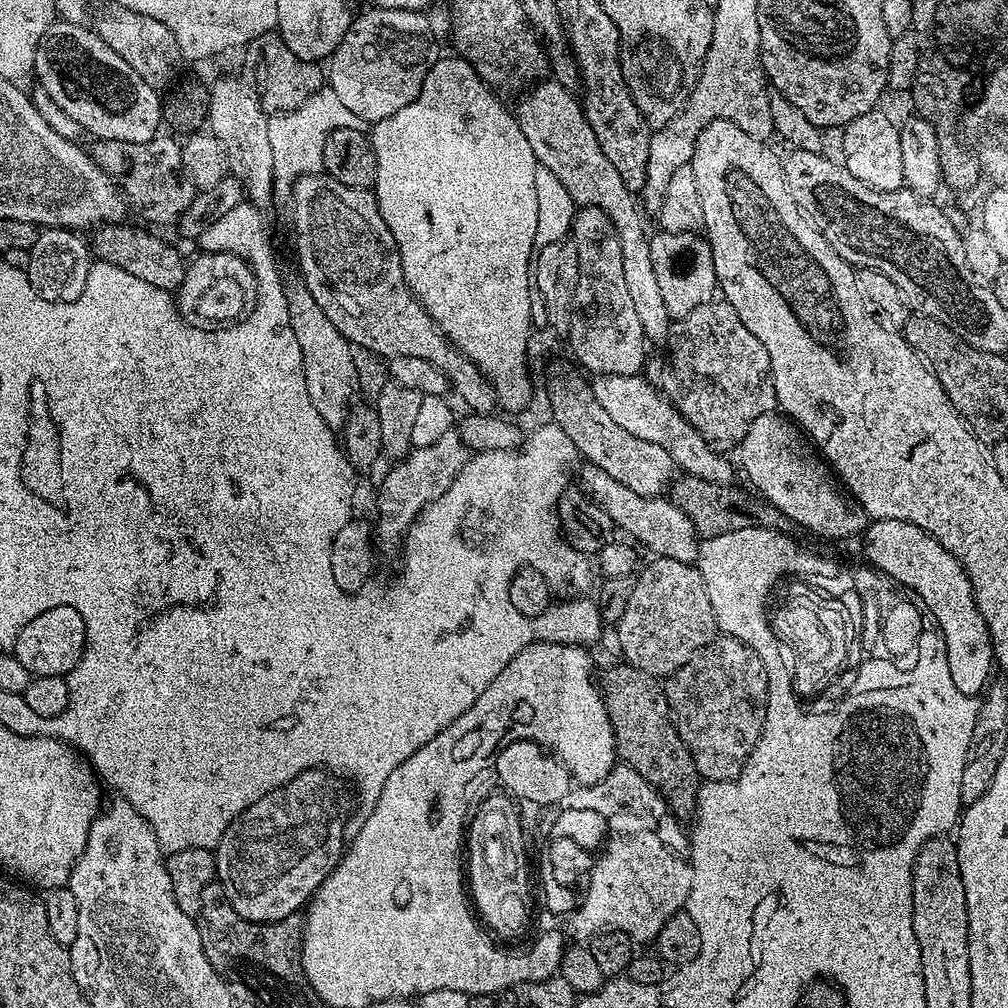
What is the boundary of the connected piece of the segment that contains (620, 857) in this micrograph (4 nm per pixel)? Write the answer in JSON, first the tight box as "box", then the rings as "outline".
{"box":[607,832,692,945],"outline":[[[628,832],[607,841],[612,851],[612,932],[624,932],[637,945],[655,941],[662,926],[688,903],[692,875],[671,857],[673,845],[656,832]]]}

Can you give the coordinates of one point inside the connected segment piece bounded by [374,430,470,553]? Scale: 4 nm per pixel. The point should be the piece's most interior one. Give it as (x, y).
(416, 481)

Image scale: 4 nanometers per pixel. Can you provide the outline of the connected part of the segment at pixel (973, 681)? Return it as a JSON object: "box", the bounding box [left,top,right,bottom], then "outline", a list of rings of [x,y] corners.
{"box":[862,520,994,697],"outline":[[[872,520],[862,533],[863,540],[864,556],[869,560],[865,561],[877,573],[883,574],[885,577],[887,577],[886,575],[893,576],[902,587],[916,592],[915,599],[922,605],[923,611],[927,615],[929,612],[936,619],[936,624],[940,627],[941,634],[944,635],[942,650],[946,654],[946,662],[950,662],[950,678],[954,678],[954,686],[958,686],[958,690],[962,690],[962,694],[979,697],[989,687],[988,675],[994,672],[992,639],[990,630],[976,605],[974,590],[970,586],[970,578],[964,567],[954,558],[954,554],[950,554],[950,550],[943,548],[933,536],[926,534],[921,528],[910,522]]]}

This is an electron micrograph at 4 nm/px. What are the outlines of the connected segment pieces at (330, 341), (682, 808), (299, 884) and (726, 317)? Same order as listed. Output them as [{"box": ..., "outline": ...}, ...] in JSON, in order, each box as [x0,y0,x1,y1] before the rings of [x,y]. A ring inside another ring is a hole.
[{"box":[284,274,356,430],"outline":[[[293,274],[284,280],[286,308],[290,310],[290,326],[294,330],[294,338],[298,338],[298,346],[302,354],[302,366],[306,378],[306,394],[310,394],[310,402],[314,402],[314,410],[333,430],[343,429],[348,423],[348,410],[354,403],[352,395],[356,392],[356,360],[352,357],[353,345],[322,314],[318,302],[314,302],[314,294],[306,290],[303,279]]]},{"box":[602,662,702,817],"outline":[[[619,662],[604,676],[602,680],[602,699],[606,706],[606,714],[610,718],[610,726],[614,730],[616,755],[625,764],[629,764],[646,782],[650,782],[653,790],[660,795],[669,813],[675,816],[691,817],[696,810],[696,799],[700,793],[702,778],[694,766],[694,758],[682,742],[678,730],[672,721],[672,715],[666,702],[663,683],[657,677],[638,670],[633,664]]]},{"box":[214,768,346,924],"outline":[[[323,768],[306,770],[302,774],[290,778],[290,782],[270,790],[270,794],[258,798],[258,802],[254,802],[254,806],[245,810],[222,834],[219,844],[214,849],[216,854],[216,880],[226,890],[226,898],[230,902],[230,906],[234,906],[234,910],[238,910],[238,914],[242,914],[242,918],[246,918],[255,924],[275,924],[276,921],[284,920],[287,916],[297,915],[311,901],[312,895],[319,890],[324,879],[339,864],[341,856],[346,851],[346,811],[344,812],[344,800],[340,797],[340,788],[338,785],[332,784],[332,779],[334,779],[333,773]]]},{"box":[647,298,777,454],"outline":[[[716,298],[696,306],[671,329],[667,344],[668,360],[656,356],[647,361],[647,379],[679,408],[714,451],[728,454],[731,448],[739,449],[755,420],[777,411],[770,354],[742,326],[734,306]]]}]

